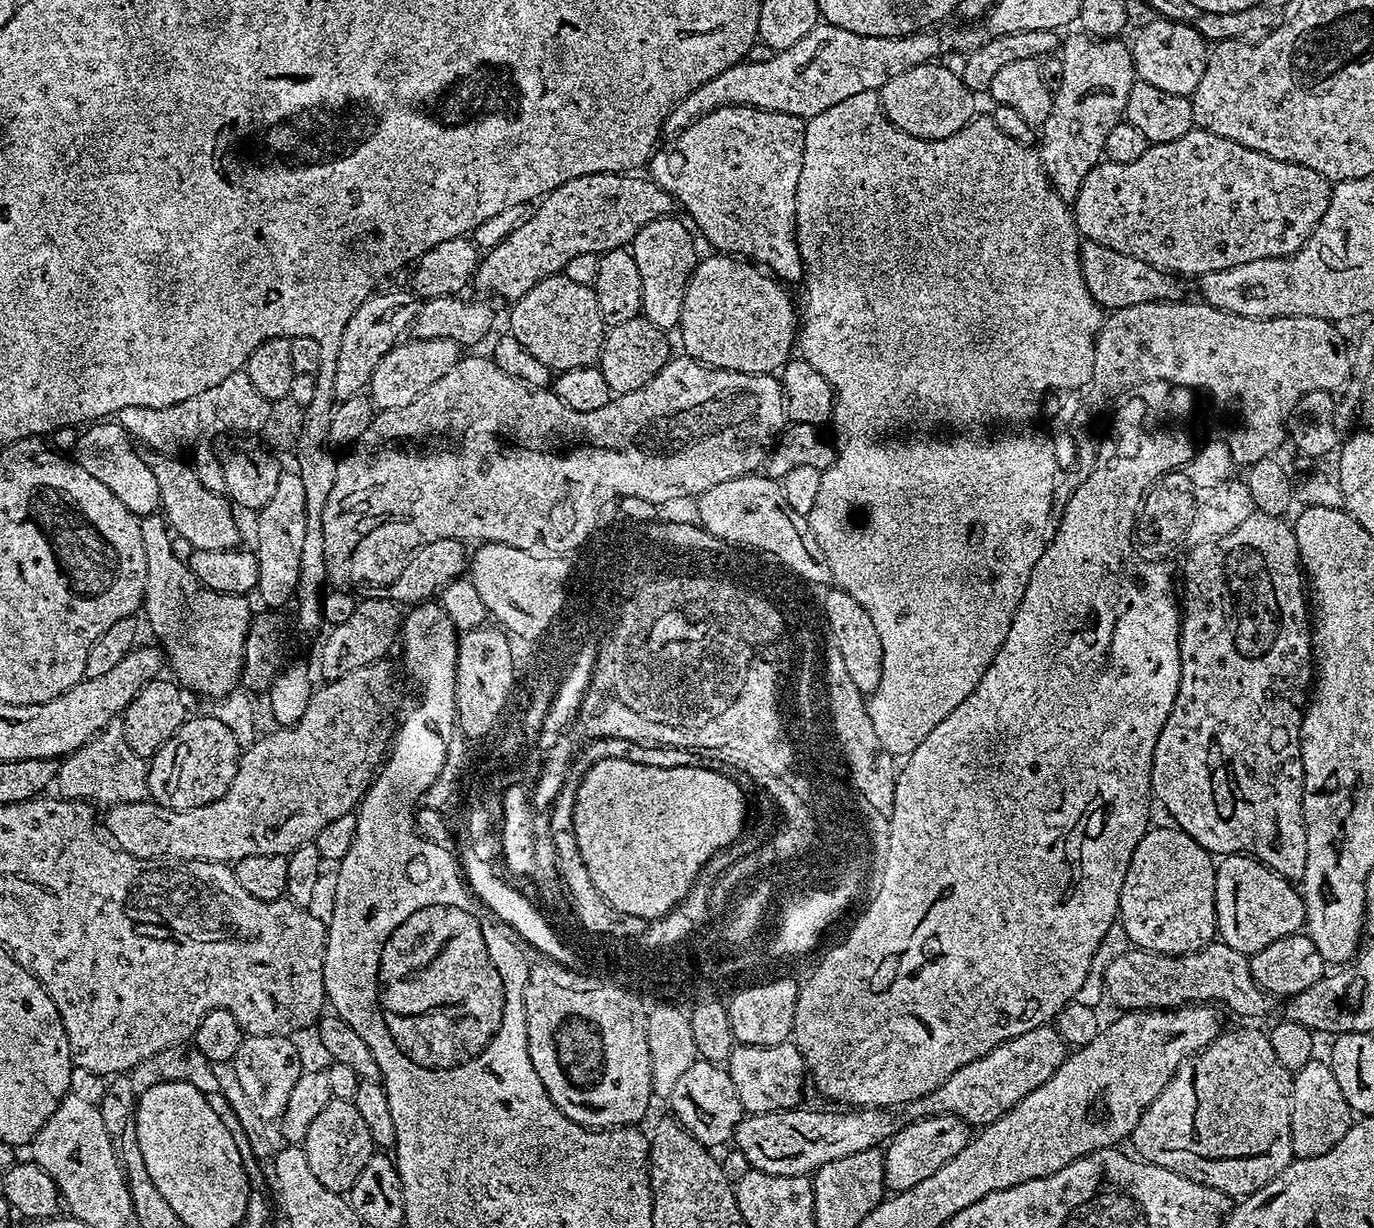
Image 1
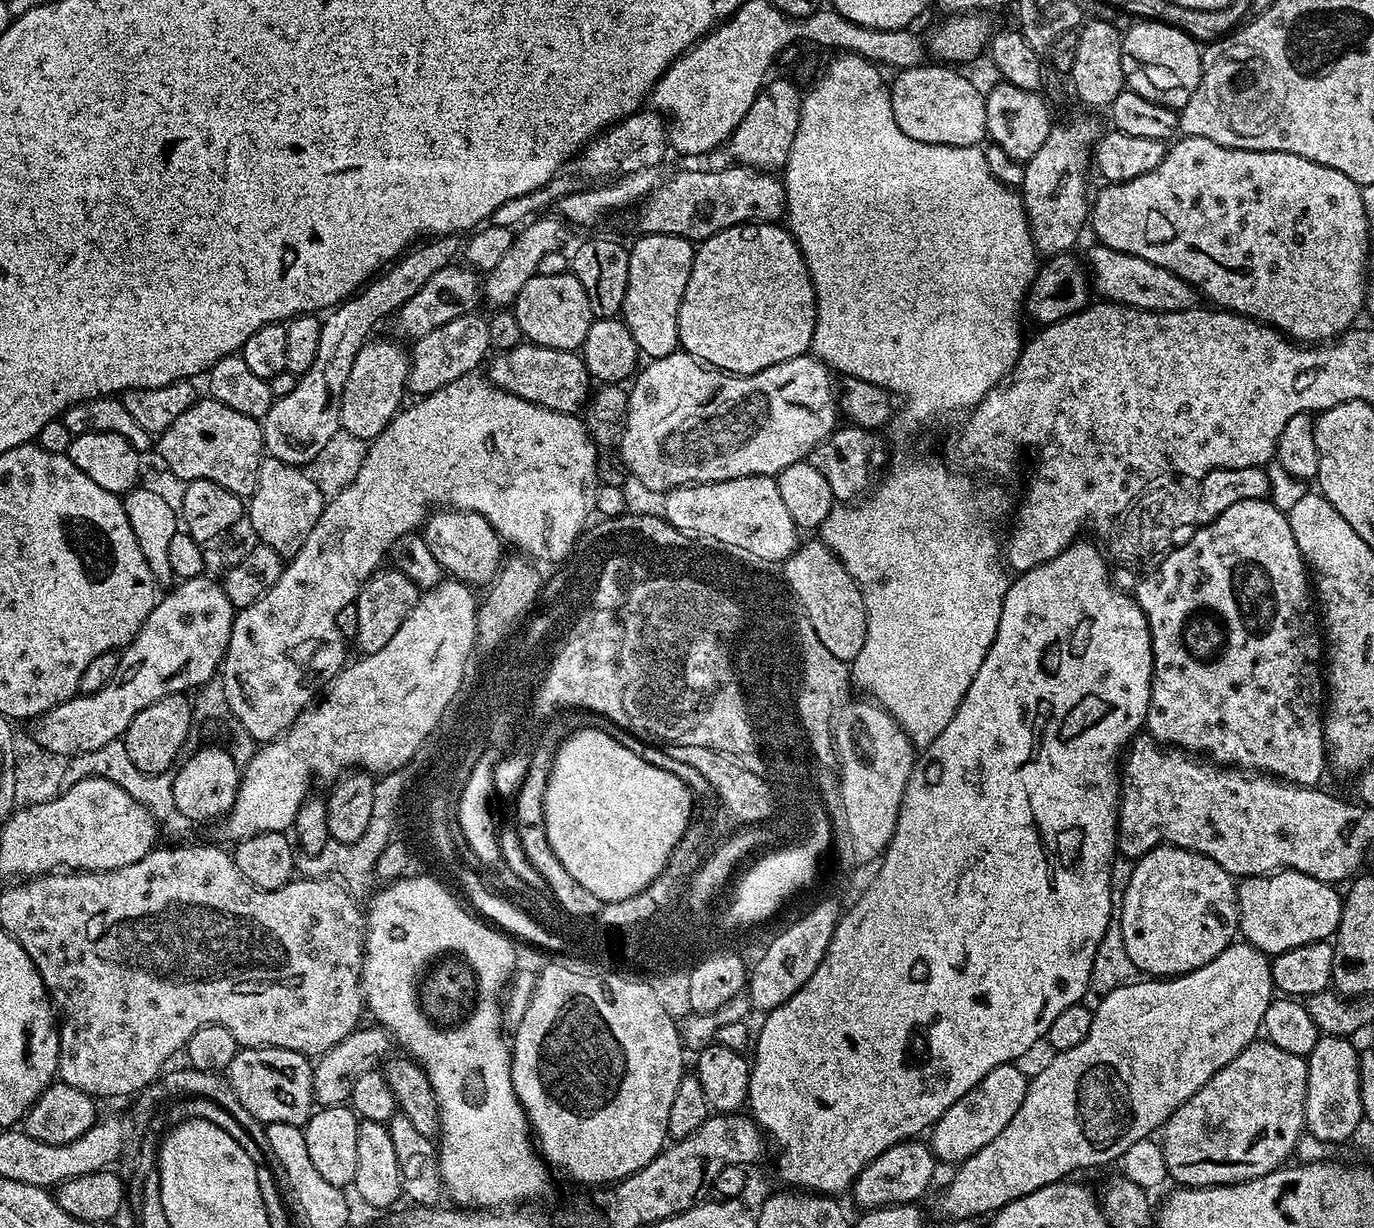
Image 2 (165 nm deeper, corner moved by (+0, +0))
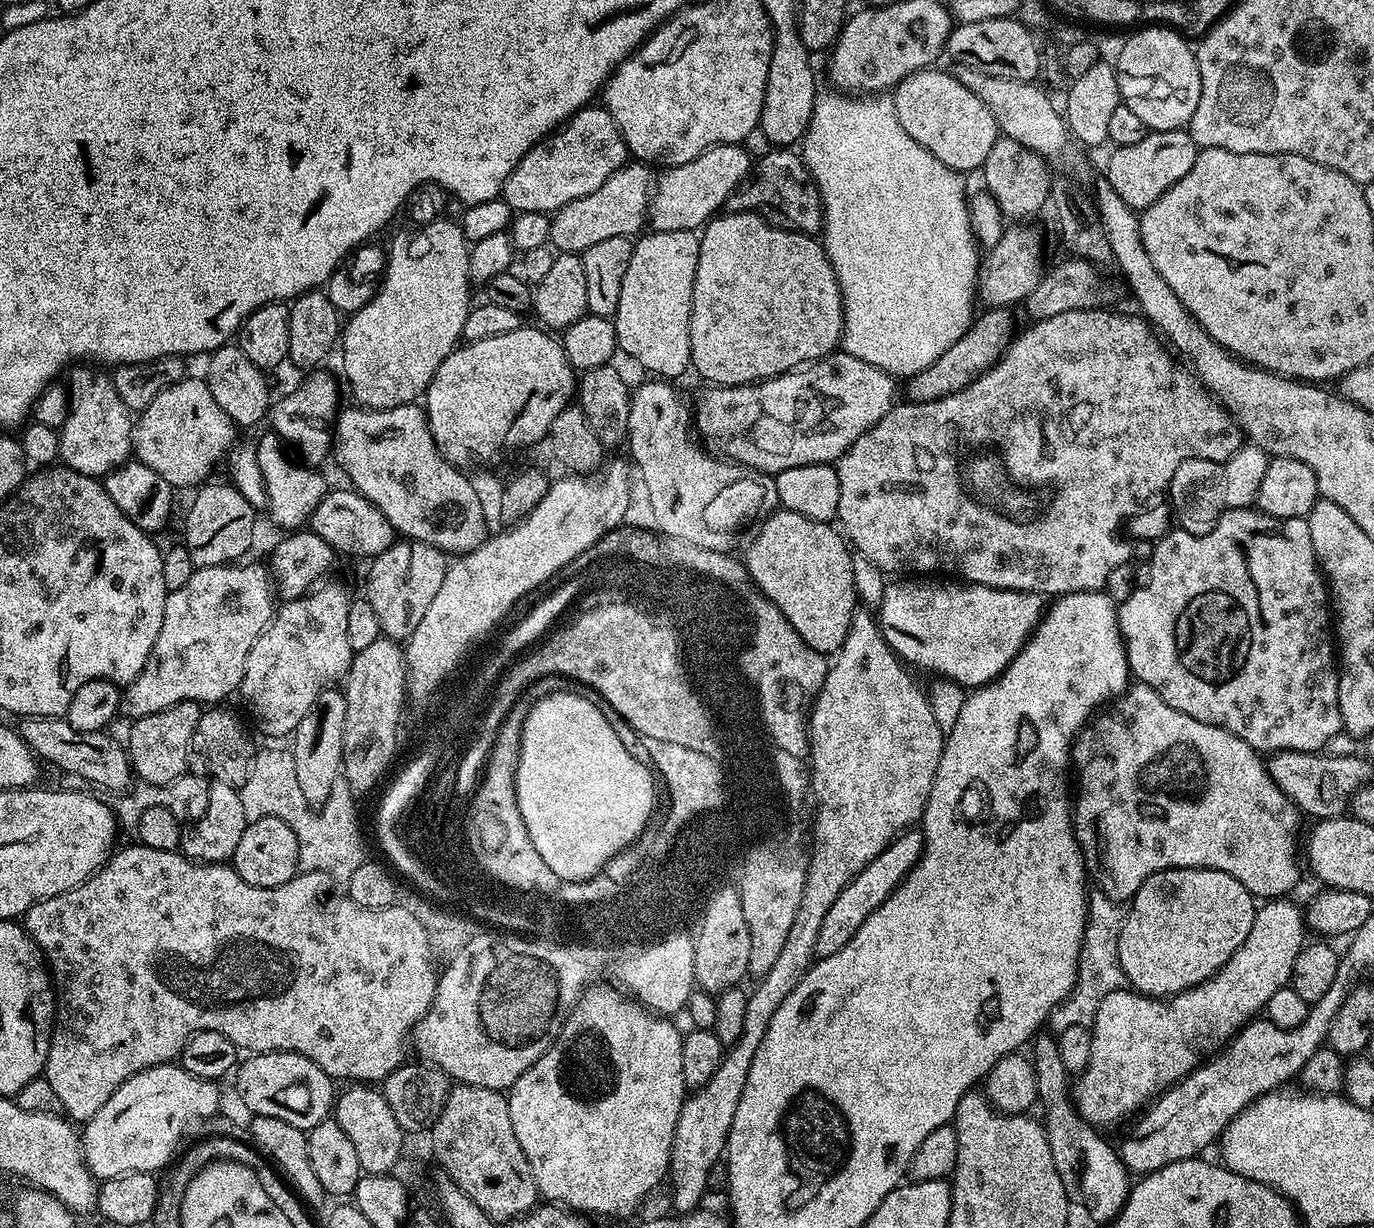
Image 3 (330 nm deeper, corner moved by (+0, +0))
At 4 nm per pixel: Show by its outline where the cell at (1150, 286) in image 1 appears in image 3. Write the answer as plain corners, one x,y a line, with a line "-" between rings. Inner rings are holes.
989,308
981,313
981,316
979,313
973,319
966,334
962,334
962,338
958,338
958,342
954,342
954,346
950,346
950,350
946,350
946,354
942,354
942,358
938,358
930,367
923,368
915,376
907,377
907,399
911,403
934,402
938,398
954,394
958,390
970,386
984,371
993,368
998,363
1014,339
1014,331
1012,332
1013,309

